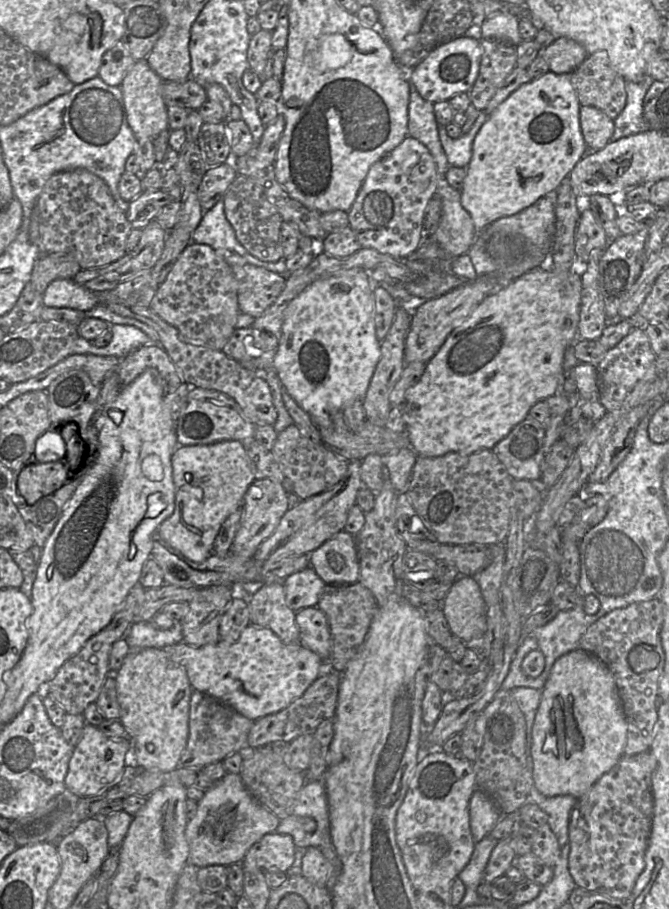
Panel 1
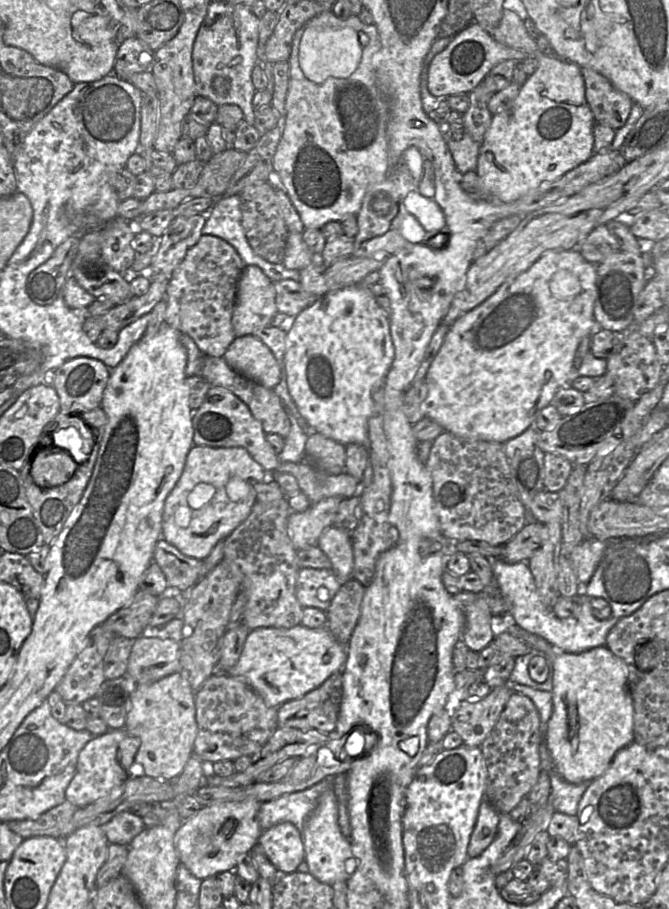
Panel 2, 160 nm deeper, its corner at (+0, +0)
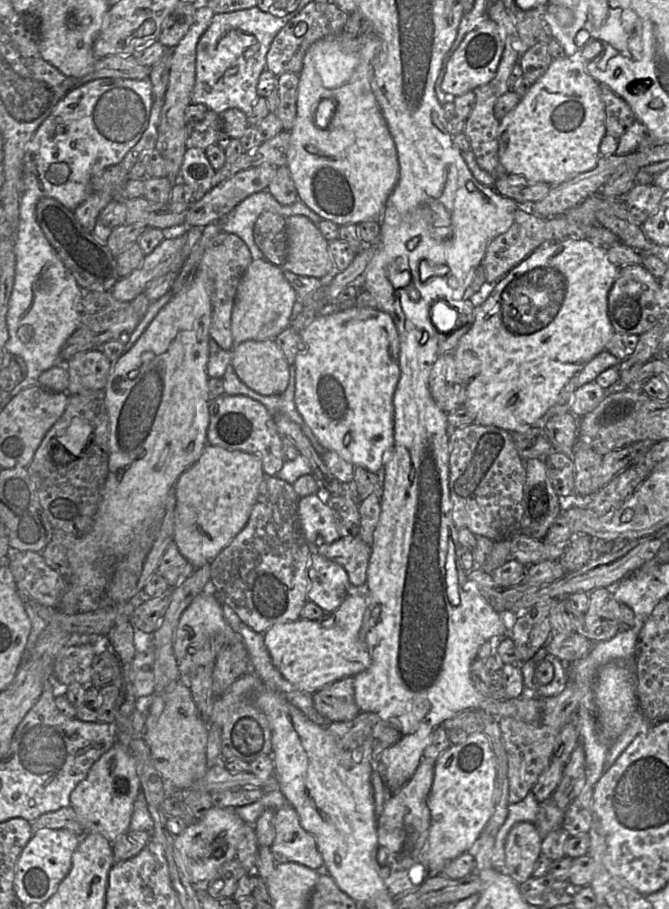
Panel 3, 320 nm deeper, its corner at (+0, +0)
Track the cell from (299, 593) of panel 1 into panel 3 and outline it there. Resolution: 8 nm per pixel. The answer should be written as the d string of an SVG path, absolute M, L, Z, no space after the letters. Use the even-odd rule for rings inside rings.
M315 552L311 555L308 578L307 599L318 605L325 613L335 611L346 596L352 592L352 588L357 588L350 584L348 574L341 565Z

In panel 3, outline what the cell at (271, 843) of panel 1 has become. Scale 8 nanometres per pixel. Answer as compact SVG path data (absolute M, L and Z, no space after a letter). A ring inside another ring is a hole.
M288 803L276 811L274 828L271 851L276 863L296 862L313 870L324 864L315 838L302 828L292 805Z

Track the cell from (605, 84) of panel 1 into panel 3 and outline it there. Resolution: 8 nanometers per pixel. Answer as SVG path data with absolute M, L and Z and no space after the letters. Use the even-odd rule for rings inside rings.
M600 85L600 96L605 108L606 134L618 140L634 123L635 115L630 106L605 85Z

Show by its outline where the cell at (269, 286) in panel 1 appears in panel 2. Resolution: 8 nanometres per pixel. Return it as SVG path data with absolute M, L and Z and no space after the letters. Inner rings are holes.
M291 279L276 281L274 287L278 313L290 317L296 317L320 298L305 291L299 281Z

